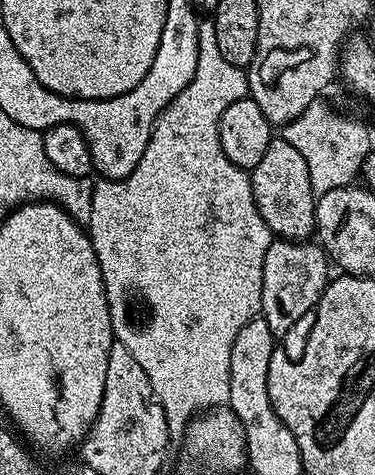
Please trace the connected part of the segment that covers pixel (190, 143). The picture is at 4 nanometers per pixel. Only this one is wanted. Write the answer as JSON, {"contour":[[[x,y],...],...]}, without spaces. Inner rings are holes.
{"contour":[[[210,19],[201,20],[198,27],[198,43],[196,44],[196,62],[198,71],[194,71],[194,79],[177,95],[170,104],[160,110],[150,135],[150,143],[146,143],[146,151],[142,151],[142,159],[138,159],[138,167],[130,171],[130,175],[115,179],[100,179],[92,185],[93,205],[90,207],[90,223],[86,227],[88,238],[92,241],[94,255],[98,259],[98,267],[102,271],[102,283],[106,291],[106,303],[112,320],[112,335],[115,340],[124,344],[126,351],[134,355],[134,359],[146,371],[146,379],[150,379],[150,387],[160,401],[162,411],[166,415],[169,434],[180,435],[188,427],[188,422],[201,411],[225,404],[230,395],[230,351],[234,351],[234,339],[238,339],[238,331],[246,327],[255,317],[261,316],[262,303],[262,263],[266,263],[266,253],[272,246],[274,235],[270,227],[262,219],[258,207],[254,203],[252,178],[245,170],[240,169],[222,151],[222,143],[218,139],[218,123],[222,119],[222,111],[230,107],[230,103],[238,103],[238,99],[248,96],[248,75],[234,63],[222,59],[222,51],[218,47],[218,35],[214,35],[214,23]],[[137,293],[148,304],[152,312],[152,321],[145,325],[124,325],[128,321],[128,296]]]}

